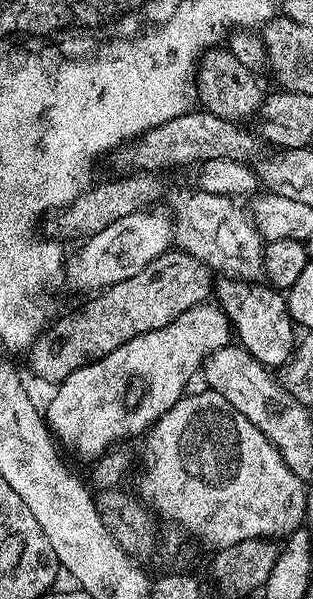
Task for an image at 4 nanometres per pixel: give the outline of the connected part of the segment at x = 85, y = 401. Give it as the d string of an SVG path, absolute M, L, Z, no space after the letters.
M212 302L195 304L186 310L186 314L178 314L174 322L147 332L142 338L144 353L140 356L140 364L148 372L157 371L156 376L136 376L132 380L132 388L123 392L120 389L120 363L125 353L118 351L93 360L61 380L53 391L57 392L48 404L48 412L46 410L46 421L52 436L87 462L95 461L97 456L109 451L114 442L124 442L127 436L136 436L139 432L147 433L156 419L166 414L172 403L180 399L185 391L184 383L195 372L197 375L208 355L225 348L233 340L234 329L223 308Z

